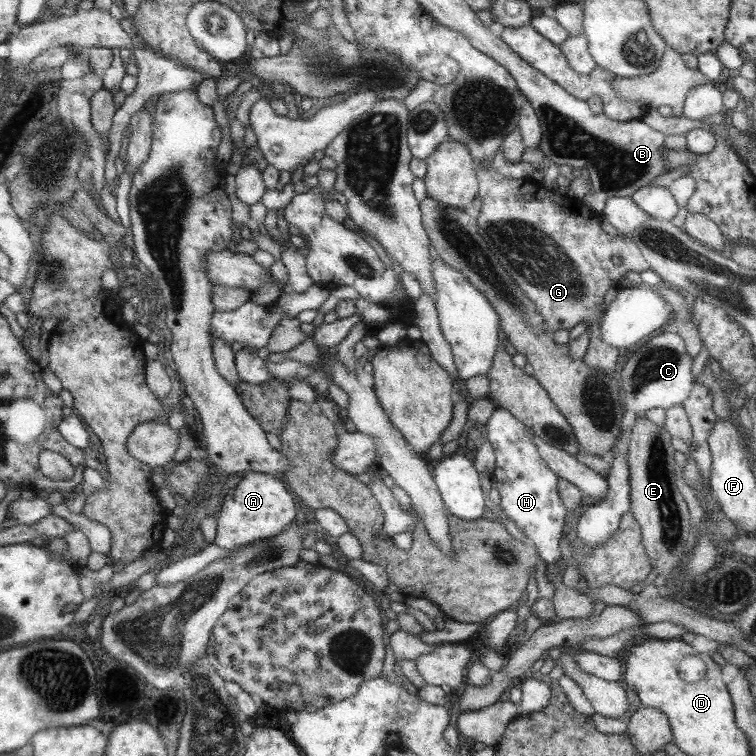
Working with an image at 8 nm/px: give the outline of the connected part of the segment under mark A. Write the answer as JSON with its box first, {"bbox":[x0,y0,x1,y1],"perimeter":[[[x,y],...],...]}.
{"bbox":[213,471,297,551],"perimeter":[[[249,471],[241,476],[233,490],[229,490],[222,500],[217,514],[216,533],[213,544],[223,550],[232,551],[255,541],[263,541],[280,532],[293,520],[297,508],[285,486],[275,480],[275,476]]]}

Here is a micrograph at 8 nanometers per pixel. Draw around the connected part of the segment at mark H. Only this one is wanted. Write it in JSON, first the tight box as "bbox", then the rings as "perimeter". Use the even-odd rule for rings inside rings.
{"bbox":[481,408,567,564],"perimeter":[[[498,408],[485,422],[481,432],[482,438],[486,438],[493,448],[495,470],[492,481],[493,487],[499,492],[499,505],[503,513],[538,550],[538,557],[545,564],[551,564],[560,558],[557,542],[561,536],[567,508],[560,500],[559,487],[556,485],[559,478],[540,457],[536,446],[533,446],[529,431],[509,412]]]}

